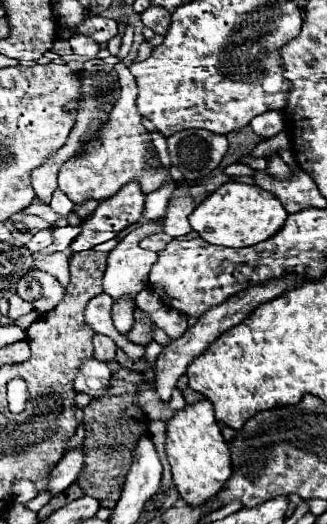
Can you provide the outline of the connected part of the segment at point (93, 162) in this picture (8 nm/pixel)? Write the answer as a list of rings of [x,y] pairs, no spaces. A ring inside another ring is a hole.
[[[128,26],[123,34],[122,45],[120,47],[117,61],[115,65],[115,73],[119,75],[119,99],[113,105],[111,113],[109,113],[109,121],[105,125],[105,129],[101,129],[101,137],[97,137],[97,141],[89,141],[89,145],[85,147],[85,151],[73,159],[69,159],[59,173],[59,189],[73,201],[73,203],[81,203],[89,197],[93,199],[107,199],[109,195],[115,195],[121,185],[125,185],[131,179],[137,179],[141,183],[141,191],[143,193],[151,193],[155,189],[159,189],[165,181],[167,181],[167,171],[159,165],[157,169],[151,167],[149,161],[149,153],[145,143],[151,141],[151,137],[147,135],[147,129],[141,125],[141,113],[137,111],[135,105],[135,97],[137,97],[137,87],[133,81],[133,75],[129,73],[127,65],[123,63],[123,59],[129,54],[134,41],[133,28]]]

